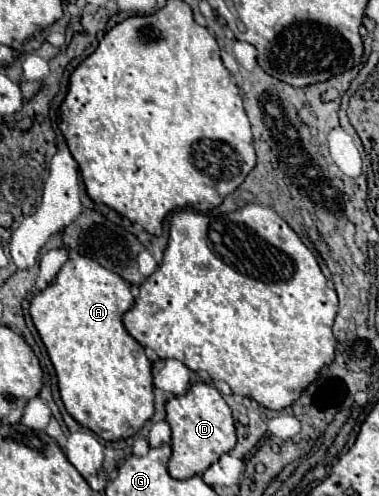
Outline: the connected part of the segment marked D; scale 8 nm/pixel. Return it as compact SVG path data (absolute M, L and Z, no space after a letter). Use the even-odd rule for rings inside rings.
M193 383L185 395L169 399L167 423L173 429L173 455L167 465L169 475L175 479L189 479L193 475L201 475L209 465L217 463L223 453L229 453L235 447L235 425L231 409L221 397L221 393L207 383Z

